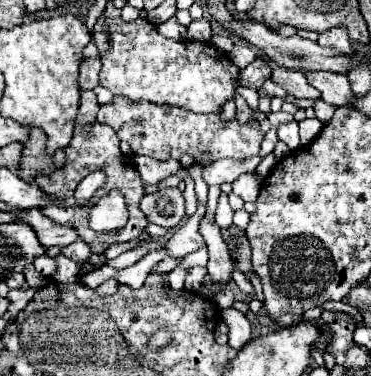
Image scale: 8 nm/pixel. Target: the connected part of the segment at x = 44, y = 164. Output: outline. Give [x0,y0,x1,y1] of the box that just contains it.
[17,127,65,183]

